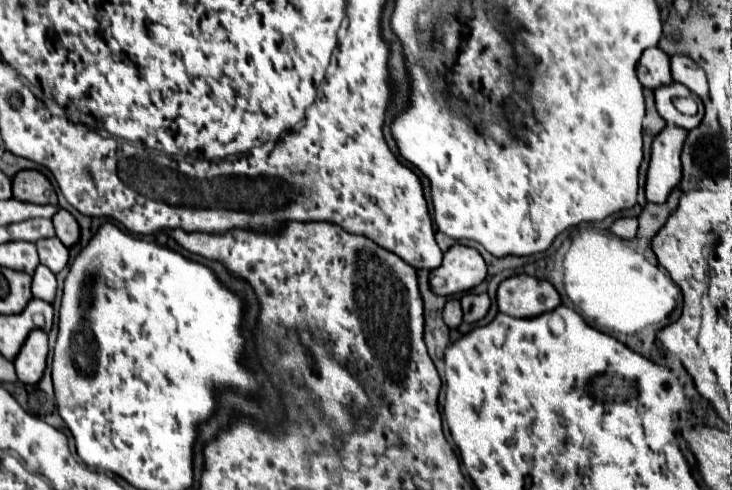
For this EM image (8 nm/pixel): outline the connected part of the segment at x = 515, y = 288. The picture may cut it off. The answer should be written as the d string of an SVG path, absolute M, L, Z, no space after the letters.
M520 274L520 276L506 278L498 286L496 302L498 302L500 312L508 316L534 318L538 314L558 308L560 294L550 282Z

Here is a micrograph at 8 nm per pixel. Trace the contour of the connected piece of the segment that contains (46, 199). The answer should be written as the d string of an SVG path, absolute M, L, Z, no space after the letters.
M20 170L12 178L14 198L34 204L58 204L50 180L38 170Z

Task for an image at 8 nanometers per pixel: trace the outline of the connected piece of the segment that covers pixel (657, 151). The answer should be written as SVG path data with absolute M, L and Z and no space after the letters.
M666 126L652 140L650 168L646 180L646 200L654 204L666 202L672 188L682 178L680 154L686 140L686 130L680 126Z

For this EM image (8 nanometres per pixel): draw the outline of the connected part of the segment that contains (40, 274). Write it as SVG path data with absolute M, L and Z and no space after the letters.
M38 266L34 272L34 280L32 280L32 294L44 302L54 302L56 296L56 276L46 268L46 266Z

